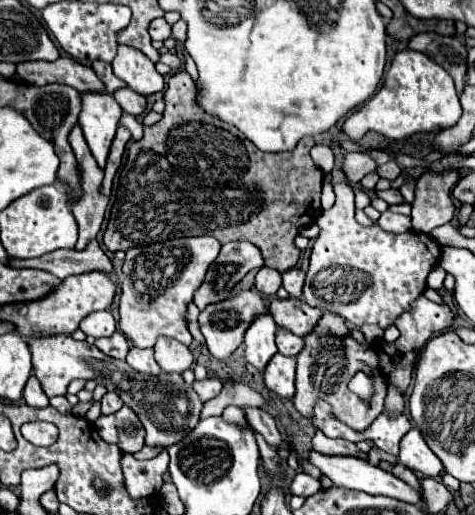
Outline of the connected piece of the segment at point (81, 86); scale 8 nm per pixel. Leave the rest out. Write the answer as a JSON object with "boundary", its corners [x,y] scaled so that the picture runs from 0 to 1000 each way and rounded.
{"boundary":[[[126,111],[118,118],[38,122],[34,142],[67,165],[101,165],[109,157],[135,157],[139,165],[152,165],[168,181],[219,177],[219,161],[202,150],[198,134],[164,122],[152,111]]]}

